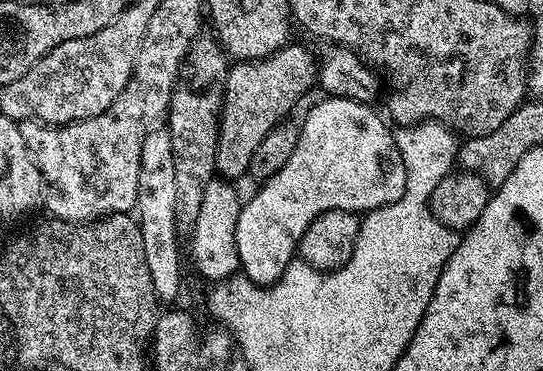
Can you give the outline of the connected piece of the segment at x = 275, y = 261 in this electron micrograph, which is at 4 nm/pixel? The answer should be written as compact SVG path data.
M329 95L321 98L323 101L318 101L306 113L306 118L300 121L300 128L298 130L298 142L296 143L296 151L292 151L292 159L288 159L288 163L284 163L284 167L280 167L280 171L276 171L276 175L272 175L266 181L261 182L257 186L258 190L254 193L254 198L250 202L243 204L238 211L238 222L236 223L236 235L234 236L234 246L238 252L238 263L241 272L254 282L255 285L269 287L280 280L284 275L286 268L290 266L291 261L295 260L298 252L298 244L300 239L308 227L320 215L324 215L328 211L348 211L349 213L357 213L365 215L374 209L379 209L385 205L396 203L404 195L406 190L406 168L404 167L404 159L398 150L398 142L395 134L392 132L391 126L384 120L380 114L374 110L365 101L353 101L350 97L332 97Z

